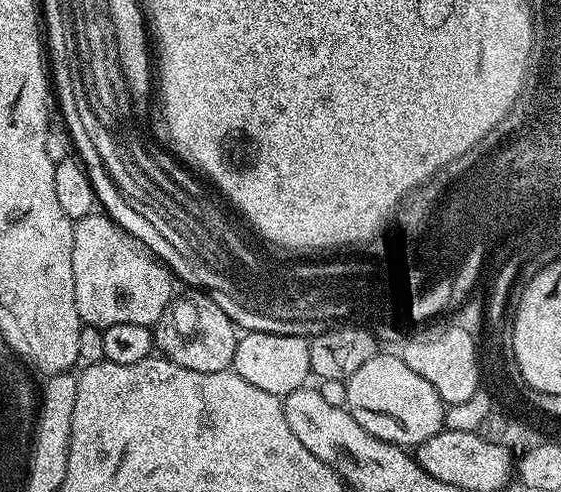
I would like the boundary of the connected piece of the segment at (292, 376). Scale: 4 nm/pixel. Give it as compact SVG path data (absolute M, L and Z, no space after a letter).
M266 331L244 332L239 335L231 369L235 370L238 376L242 376L242 380L254 384L254 388L262 388L262 392L283 396L309 381L312 369L308 344L307 337L298 335L276 335Z

